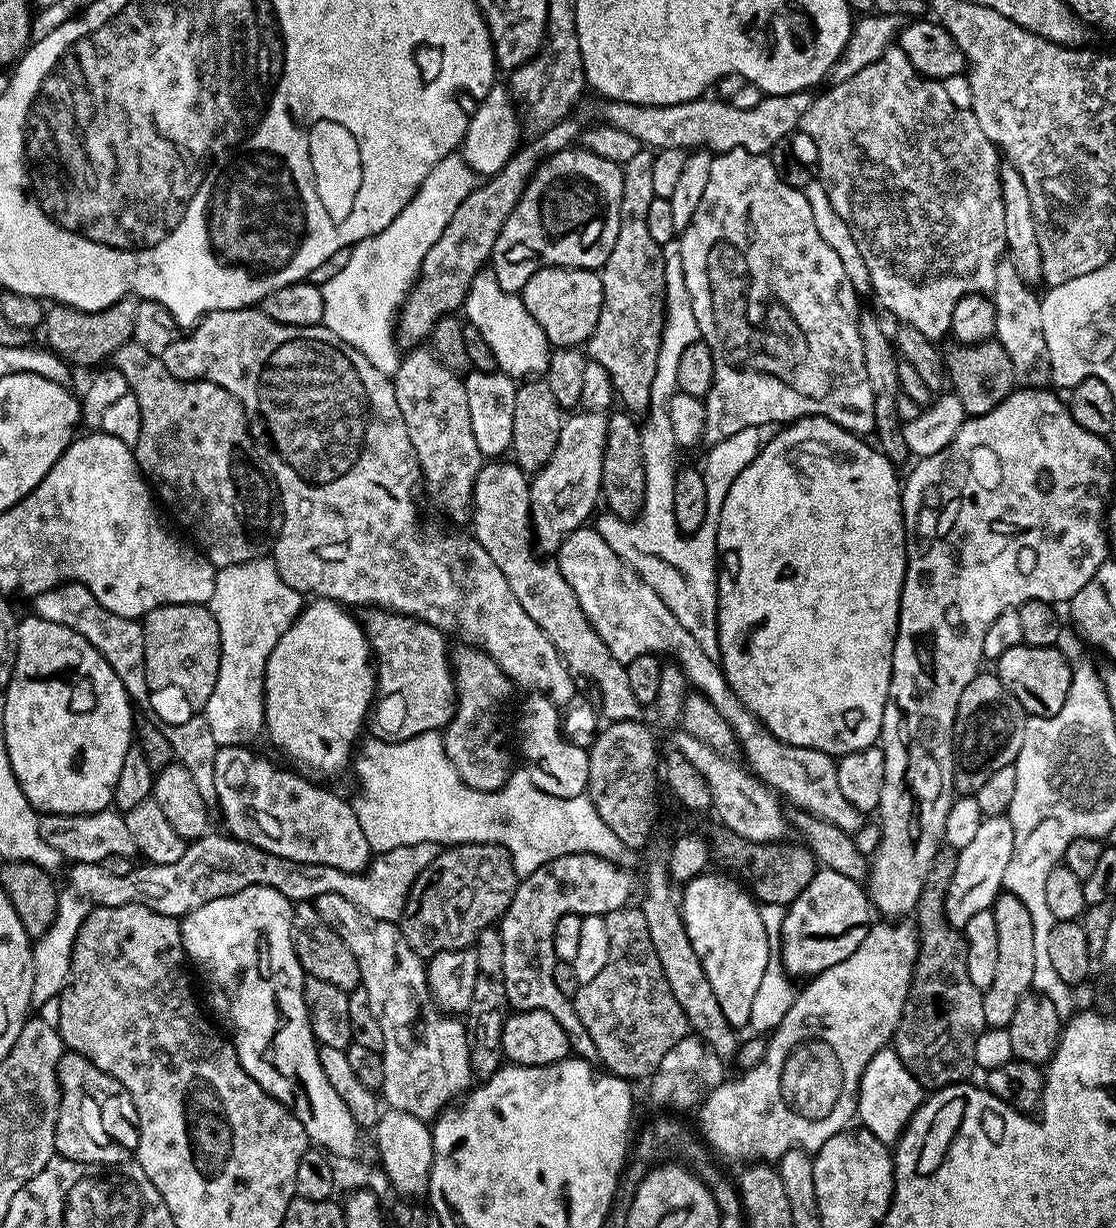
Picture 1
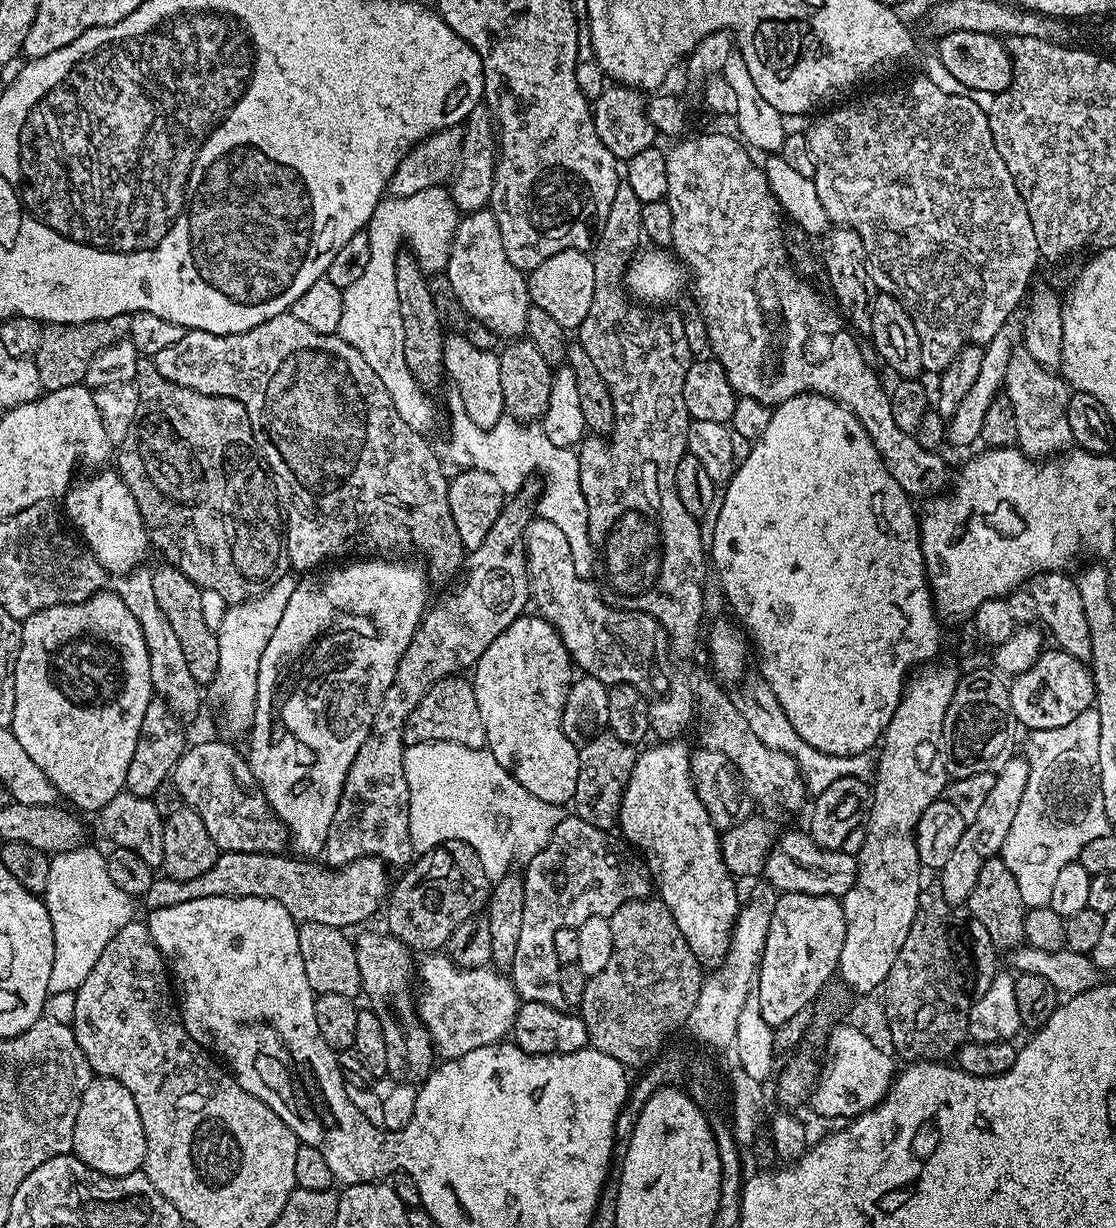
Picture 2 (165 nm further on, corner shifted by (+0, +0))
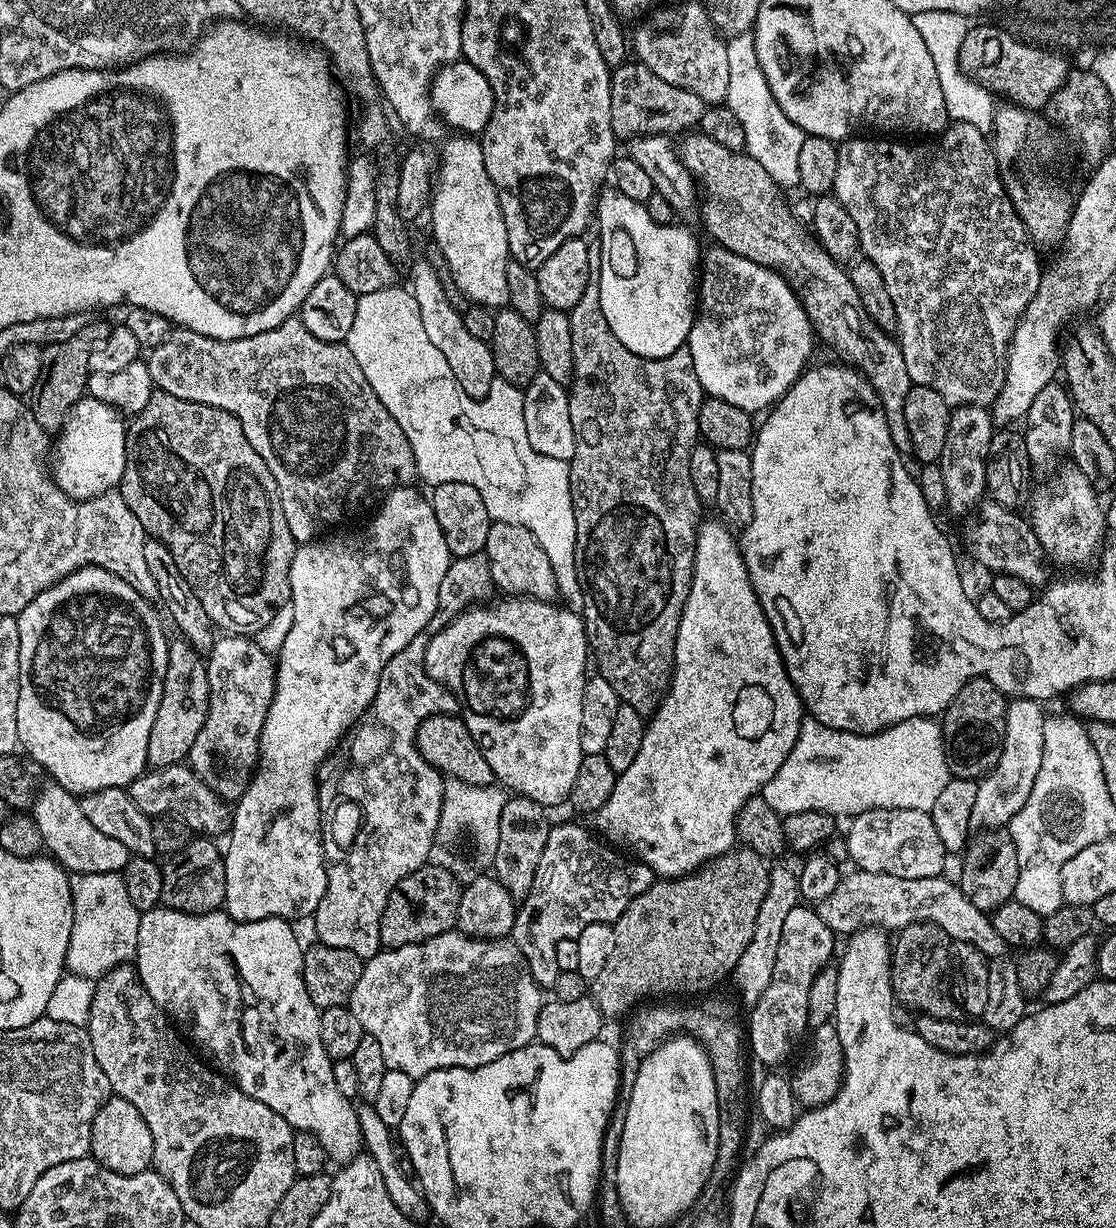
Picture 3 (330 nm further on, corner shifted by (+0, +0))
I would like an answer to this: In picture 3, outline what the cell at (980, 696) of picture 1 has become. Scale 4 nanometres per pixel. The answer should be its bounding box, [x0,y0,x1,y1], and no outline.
[942,678,1007,781]

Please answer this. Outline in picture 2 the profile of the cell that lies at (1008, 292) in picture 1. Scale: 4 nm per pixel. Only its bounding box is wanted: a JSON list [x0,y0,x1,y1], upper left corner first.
[1003,351,1071,458]

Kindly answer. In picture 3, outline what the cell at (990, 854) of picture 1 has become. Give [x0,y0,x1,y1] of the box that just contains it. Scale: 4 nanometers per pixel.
[972,698,1046,830]

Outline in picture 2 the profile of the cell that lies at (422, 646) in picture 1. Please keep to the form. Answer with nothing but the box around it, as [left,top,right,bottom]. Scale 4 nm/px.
[403,675,485,748]

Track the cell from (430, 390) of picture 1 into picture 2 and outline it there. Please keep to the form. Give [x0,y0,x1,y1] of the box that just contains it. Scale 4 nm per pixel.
[396,250,446,390]

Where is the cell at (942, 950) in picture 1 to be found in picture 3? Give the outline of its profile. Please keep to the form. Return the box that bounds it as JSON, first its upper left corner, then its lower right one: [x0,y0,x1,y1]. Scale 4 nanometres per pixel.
[892,920,965,1020]

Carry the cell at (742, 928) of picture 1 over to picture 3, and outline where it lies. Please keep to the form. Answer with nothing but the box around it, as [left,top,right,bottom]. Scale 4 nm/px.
[594,519,806,878]

